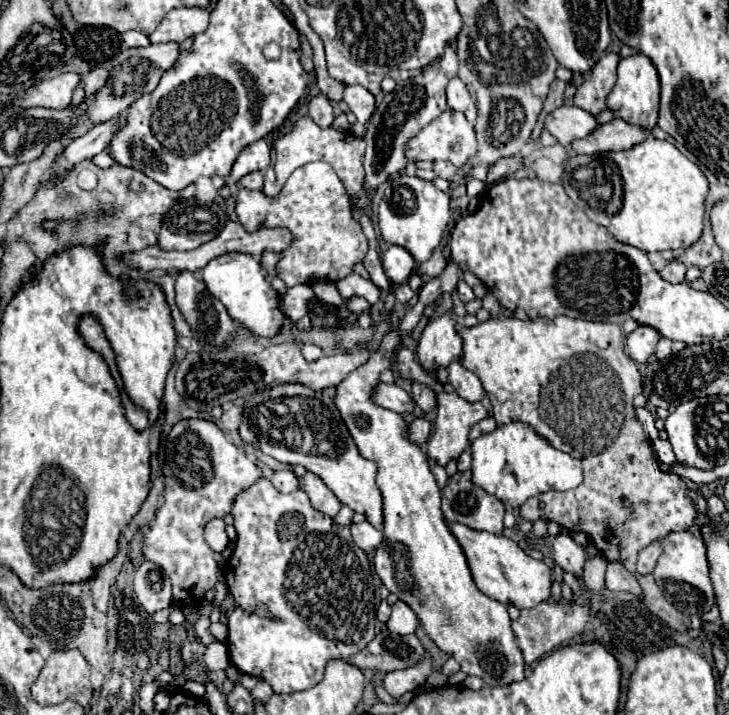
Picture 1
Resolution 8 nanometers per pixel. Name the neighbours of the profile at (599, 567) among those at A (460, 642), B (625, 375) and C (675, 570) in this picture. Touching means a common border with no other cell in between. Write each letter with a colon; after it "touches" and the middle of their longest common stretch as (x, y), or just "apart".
A: apart
B: touches (603, 556)
C: apart

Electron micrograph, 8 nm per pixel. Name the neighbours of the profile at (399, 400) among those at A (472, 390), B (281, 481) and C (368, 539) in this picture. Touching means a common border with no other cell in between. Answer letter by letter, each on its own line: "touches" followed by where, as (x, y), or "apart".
A: apart
B: apart
C: apart

